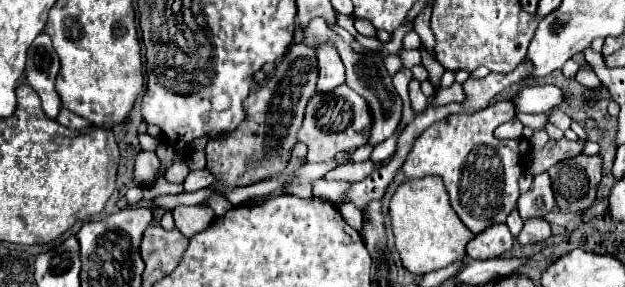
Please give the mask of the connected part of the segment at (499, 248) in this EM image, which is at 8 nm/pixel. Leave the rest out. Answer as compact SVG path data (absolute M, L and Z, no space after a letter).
M493 224L483 232L475 234L475 238L471 238L465 248L473 260L487 260L507 252L513 246L513 240L515 238L505 224Z

